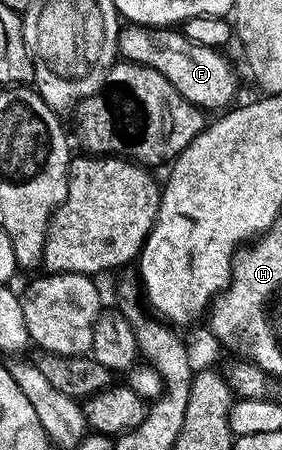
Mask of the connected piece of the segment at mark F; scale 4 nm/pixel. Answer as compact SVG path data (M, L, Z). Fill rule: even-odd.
M126 26L120 30L119 53L128 63L157 71L157 75L165 75L165 79L169 79L169 83L177 87L177 92L188 103L208 114L222 114L236 104L239 79L234 67L223 58L224 54L220 50L201 47L190 41L182 31L174 28L146 29L143 26Z

